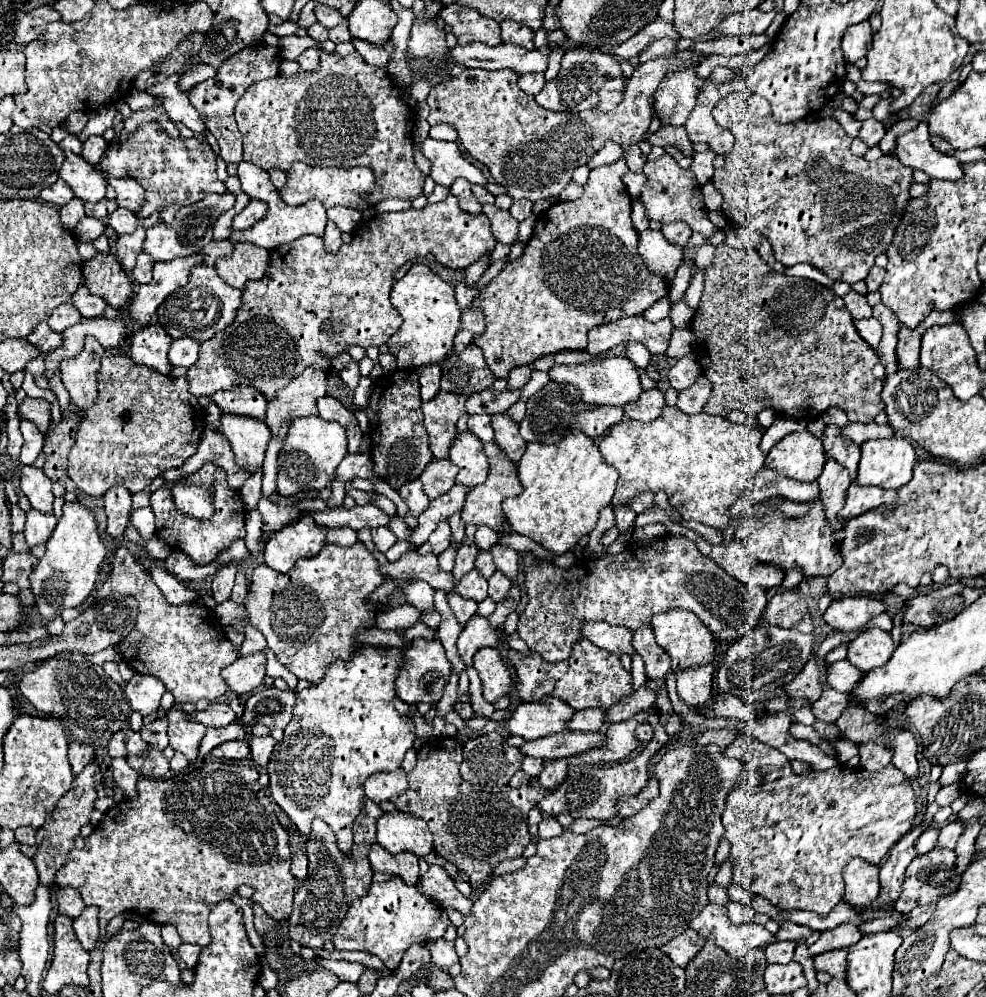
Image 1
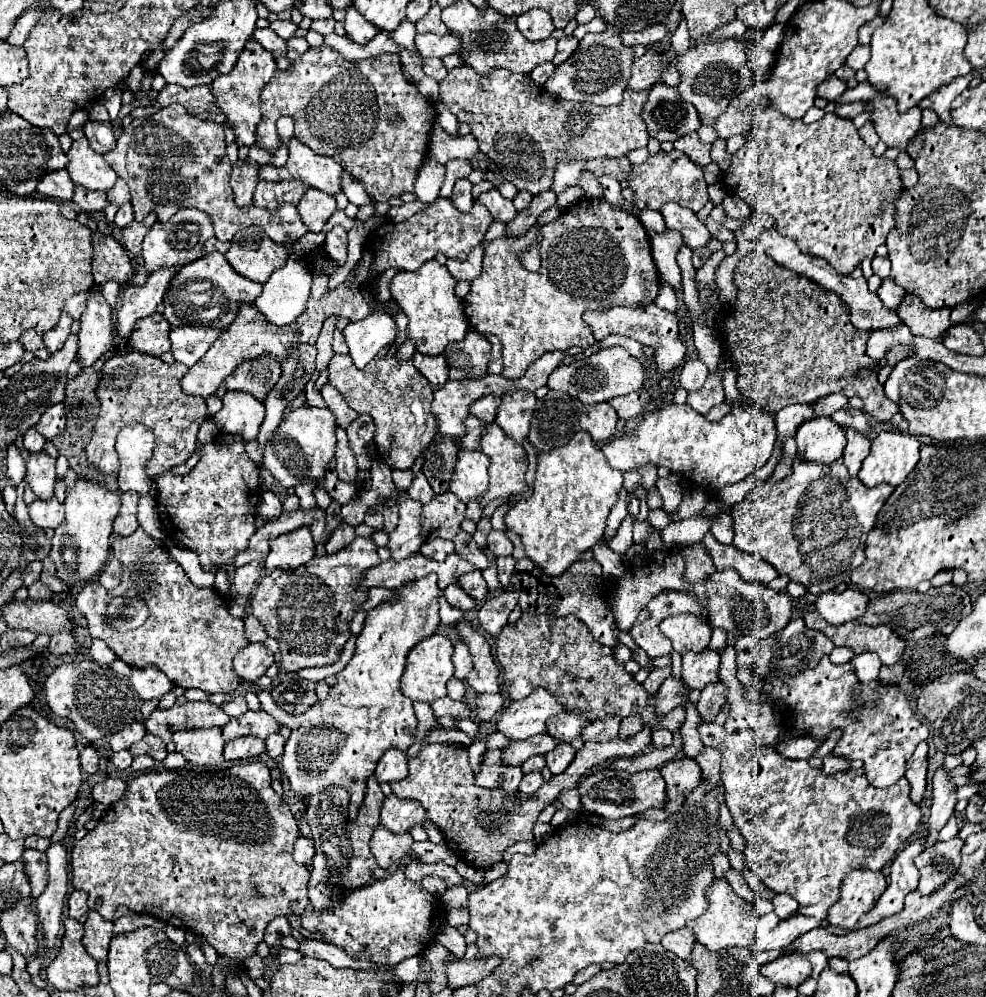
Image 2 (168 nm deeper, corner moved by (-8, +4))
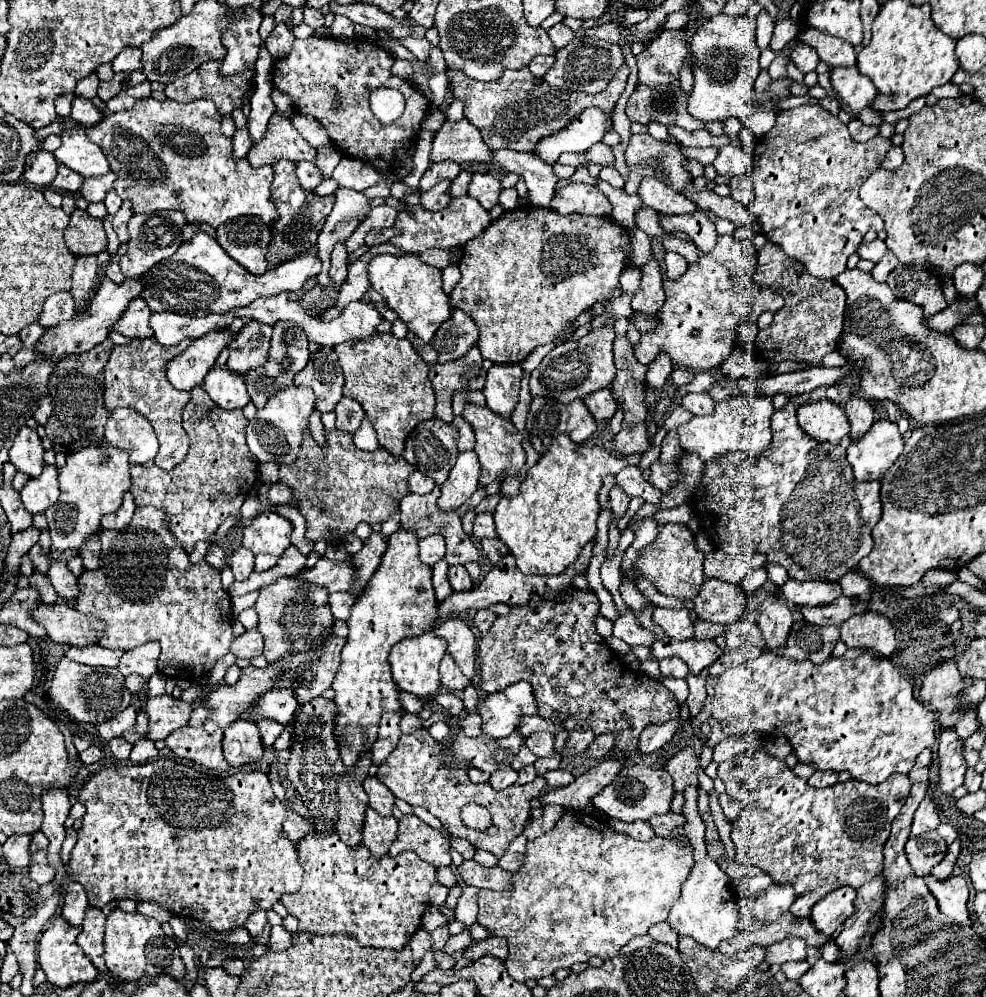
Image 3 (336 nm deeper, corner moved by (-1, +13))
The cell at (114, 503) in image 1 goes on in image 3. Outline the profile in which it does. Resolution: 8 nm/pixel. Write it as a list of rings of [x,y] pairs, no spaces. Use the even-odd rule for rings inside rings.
[[[127,491],[121,507],[113,515],[101,519],[101,529],[123,529],[123,527],[127,527],[131,517],[133,517],[133,511],[135,511],[135,501],[133,501],[131,493]]]

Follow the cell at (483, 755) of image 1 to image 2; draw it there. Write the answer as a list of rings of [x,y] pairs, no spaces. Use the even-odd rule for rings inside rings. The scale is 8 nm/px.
[[[486,750],[482,754],[482,768],[476,772],[474,782],[484,788],[502,788],[506,792],[518,792],[522,780],[520,766],[508,766],[502,760],[502,750]]]

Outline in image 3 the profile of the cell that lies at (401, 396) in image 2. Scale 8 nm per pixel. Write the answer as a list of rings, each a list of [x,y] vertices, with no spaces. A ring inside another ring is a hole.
[[[373,333],[365,341],[345,341],[335,347],[335,353],[339,357],[339,365],[345,373],[345,387],[343,395],[359,401],[371,419],[375,431],[377,431],[377,441],[383,449],[389,453],[401,455],[403,443],[409,435],[411,429],[415,429],[417,423],[433,419],[435,417],[435,393],[431,389],[431,383],[427,379],[427,363],[413,351],[411,343],[407,339],[397,339],[391,333]]]

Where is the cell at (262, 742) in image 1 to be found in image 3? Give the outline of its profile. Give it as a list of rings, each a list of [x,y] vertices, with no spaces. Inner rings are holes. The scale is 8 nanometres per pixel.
[[[259,719],[257,721],[257,727],[261,731],[261,739],[263,739],[263,745],[265,747],[271,747],[275,743],[275,739],[283,731],[283,725],[277,723],[277,721],[273,721],[273,719]]]

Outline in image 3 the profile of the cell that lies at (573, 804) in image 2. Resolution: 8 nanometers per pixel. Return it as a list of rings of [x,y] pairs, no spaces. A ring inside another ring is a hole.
[[[555,769],[555,771],[547,771],[545,775],[545,783],[549,787],[563,787],[563,785],[569,785],[573,781],[573,775],[563,771],[563,769]]]

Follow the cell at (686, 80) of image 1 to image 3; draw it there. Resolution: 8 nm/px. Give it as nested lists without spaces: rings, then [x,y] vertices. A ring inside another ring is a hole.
[[[719,13],[717,17],[709,19],[701,29],[691,37],[689,43],[691,55],[693,55],[693,75],[695,85],[693,93],[689,97],[689,113],[697,117],[699,121],[715,121],[715,119],[727,119],[727,117],[739,117],[745,127],[753,131],[755,137],[763,137],[771,131],[777,119],[775,109],[759,107],[755,101],[755,81],[759,77],[759,47],[757,47],[757,17],[749,15],[735,15],[729,17],[725,13]]]

